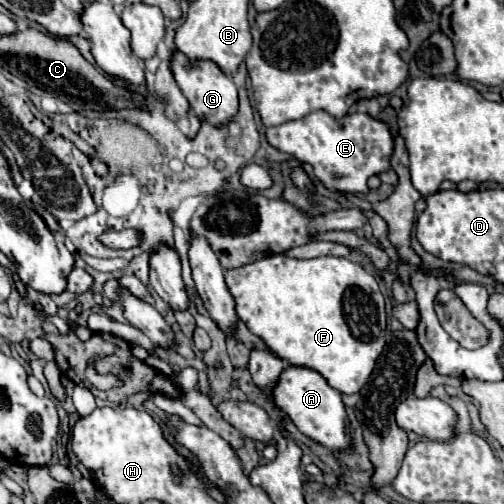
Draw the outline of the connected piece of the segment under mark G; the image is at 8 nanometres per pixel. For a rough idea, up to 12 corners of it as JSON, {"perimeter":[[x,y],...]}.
{"perimeter":[[174,53],[192,113],[212,127],[238,113],[238,91],[212,61]]}

